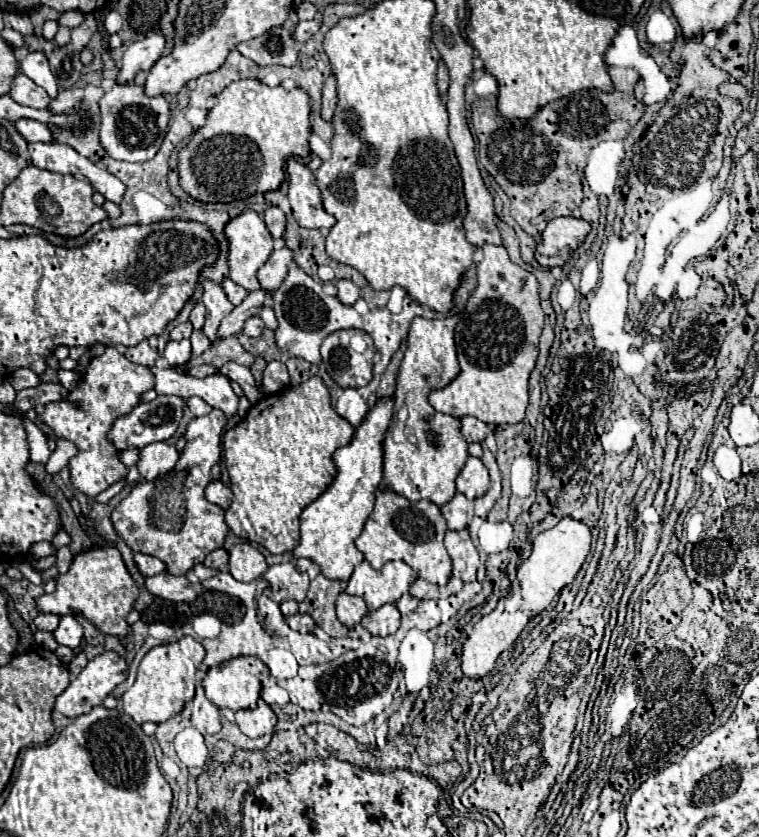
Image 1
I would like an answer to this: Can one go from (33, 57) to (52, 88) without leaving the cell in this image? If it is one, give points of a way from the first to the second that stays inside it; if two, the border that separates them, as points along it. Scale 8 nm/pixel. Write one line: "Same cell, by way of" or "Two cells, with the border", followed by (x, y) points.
Same cell, by way of (35, 67)

